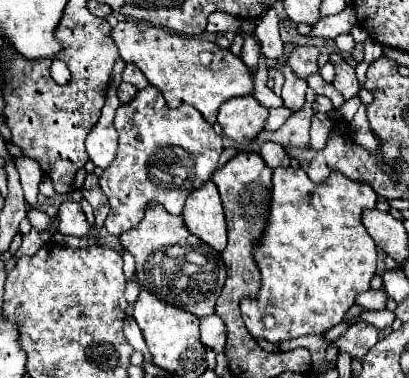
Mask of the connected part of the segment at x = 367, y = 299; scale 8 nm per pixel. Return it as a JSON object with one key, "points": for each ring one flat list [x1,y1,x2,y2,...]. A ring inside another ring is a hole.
{"points":[[368,289,368,291,364,291,364,293,360,293,356,297,354,305,362,307,362,309,384,309,386,307,386,299,388,299,388,295,384,291]]}

